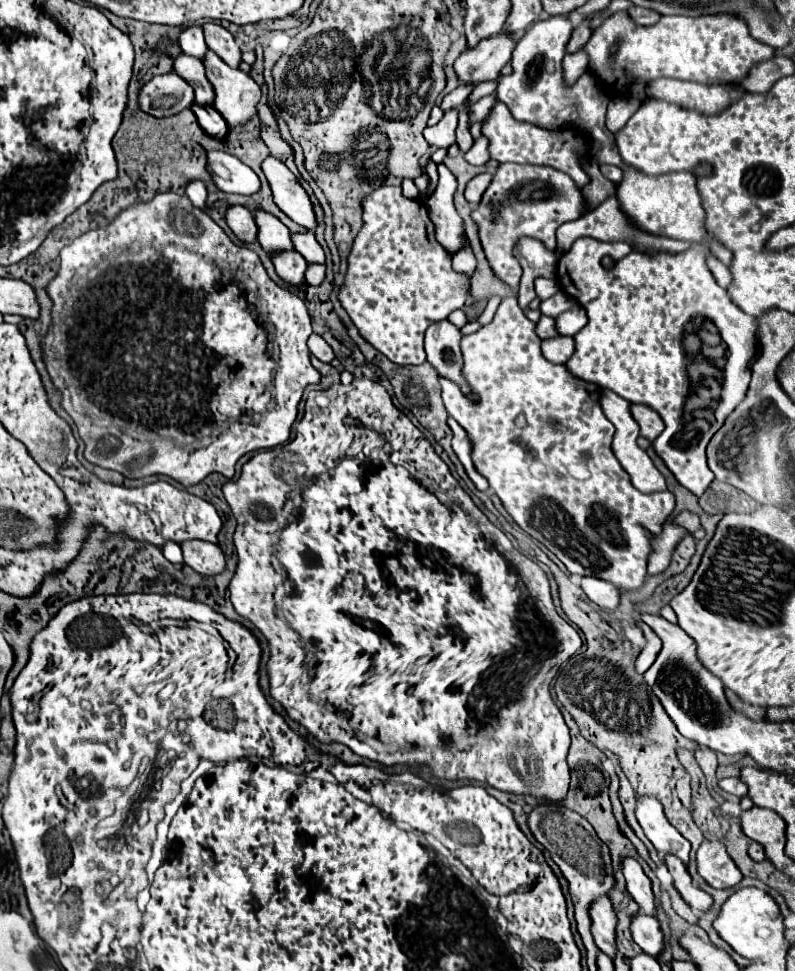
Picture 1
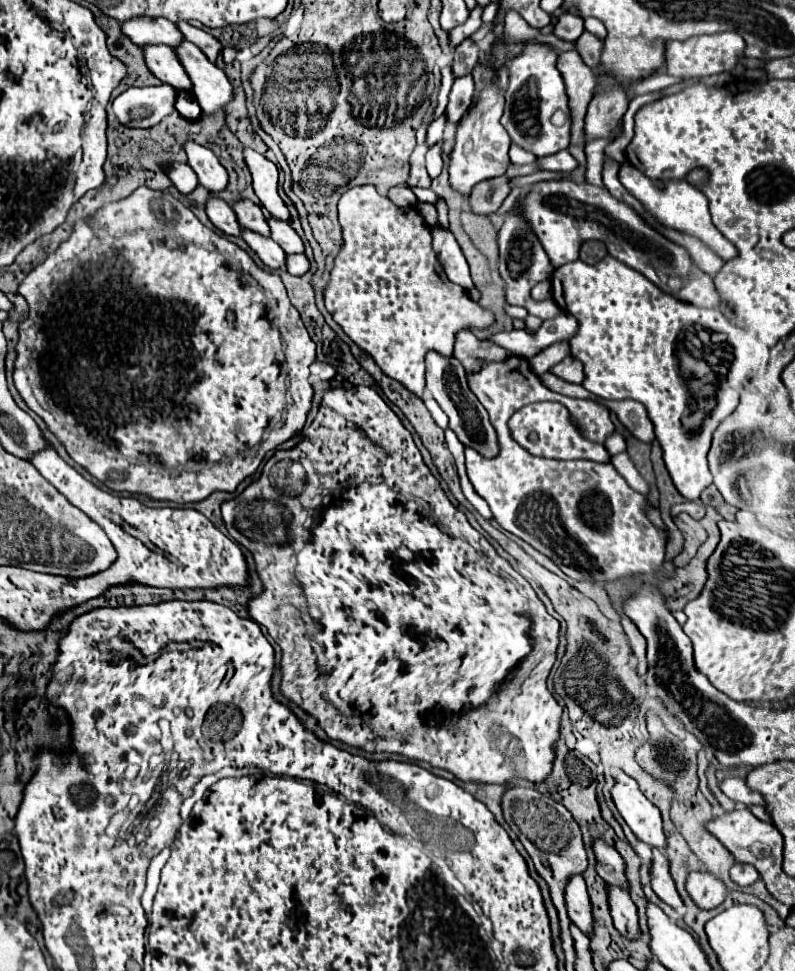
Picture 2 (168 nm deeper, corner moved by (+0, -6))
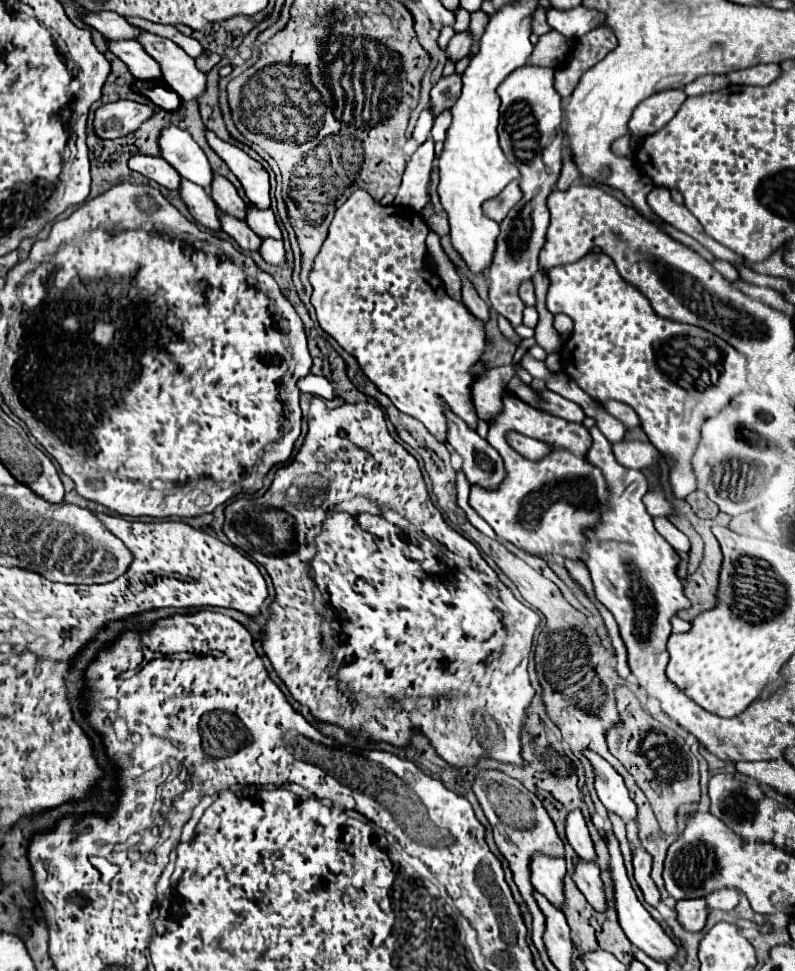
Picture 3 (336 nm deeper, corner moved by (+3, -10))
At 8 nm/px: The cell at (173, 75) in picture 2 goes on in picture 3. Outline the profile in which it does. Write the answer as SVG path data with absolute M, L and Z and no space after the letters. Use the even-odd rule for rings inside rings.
M106 40L108 50L120 58L130 74L138 80L160 80L160 68L156 66L154 58L144 54L144 48L136 40Z

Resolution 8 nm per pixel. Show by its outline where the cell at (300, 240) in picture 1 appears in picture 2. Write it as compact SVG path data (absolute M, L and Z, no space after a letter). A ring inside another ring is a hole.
M271 218L271 238L287 252L287 254L305 254L305 244L301 236L289 226L289 222L281 222Z

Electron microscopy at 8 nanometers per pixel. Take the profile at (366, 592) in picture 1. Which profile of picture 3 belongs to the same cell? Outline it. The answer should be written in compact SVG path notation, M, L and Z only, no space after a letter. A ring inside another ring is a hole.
M312 398L312 404L310 404L310 412L308 412L308 434L306 434L306 440L304 440L304 444L302 444L302 448L300 448L300 450L298 450L298 454L296 454L296 456L294 456L294 458L292 458L292 462L288 462L288 464L286 464L286 466L282 466L282 468L280 468L280 470L278 470L278 474L276 474L276 478L274 478L274 486L288 486L288 484L290 484L290 488L288 488L288 490L286 490L286 492L284 492L284 494L282 494L282 498L284 498L284 504L278 504L278 502L268 502L268 498L270 498L270 496L272 496L272 494L274 494L274 490L270 490L270 492L268 492L268 494L266 494L266 496L264 496L264 500L250 500L250 498L240 498L240 500L234 500L234 502L230 502L230 504L228 504L228 506L226 506L226 510L224 510L224 514L226 514L226 520L224 520L224 534L226 534L226 536L228 536L228 540L230 540L230 542L232 542L232 544L234 544L234 546L236 546L236 548L240 548L240 550L242 550L242 552L244 552L244 554L246 554L246 556L250 556L250 558L252 558L252 560L256 560L256 562L258 562L258 564L262 564L262 566L264 566L264 568L266 568L266 572L268 572L268 574L270 574L270 578L272 578L272 582L274 582L274 588L276 588L276 600L274 600L274 604L272 604L272 610L274 610L274 614L272 614L272 618L270 618L270 620L268 620L268 626L266 626L266 638L264 638L264 652L266 652L266 656L268 656L268 658L270 658L270 662L272 662L272 668L274 668L274 672L276 672L276 674L278 674L278 676L280 676L280 680L282 680L282 682L284 682L284 684L286 684L286 688L288 688L288 690L290 690L290 694L292 694L292 698L294 698L294 700L296 700L296 702L300 702L300 704L304 704L304 706L308 706L308 708L310 708L310 712L312 712L312 716L314 716L314 718L316 718L316 720L322 720L322 722L332 722L332 724L336 724L336 726L340 726L340 728L344 728L344 730L350 730L350 732L356 732L356 734L358 734L358 736L364 736L364 738L370 738L370 740L384 740L384 742L390 742L390 744L392 744L392 746L406 746L406 744L408 744L408 742L410 742L410 740L406 740L406 738L410 738L410 736L412 736L412 732L420 732L420 734L424 734L424 736L426 736L426 738L430 738L430 742L432 742L432 744L434 744L434 748L436 748L436 752L438 752L438 756L442 756L442 758L444 758L444 760L446 760L446 762L448 762L448 764L452 764L452 766L456 766L456 768L462 768L462 766L476 766L476 760L478 760L478 758L480 758L480 756L486 756L486 758L494 758L494 760L500 760L500 762L508 762L508 764L522 764L522 756L520 756L520 728L522 728L522 720L524 720L524 718L526 718L526 708L528 708L528 706L530 706L530 702L532 702L532 698L534 698L534 688L532 688L532 686L530 686L530 680L528 680L528 672L526 672L526 660L528 660L528 656L530 656L530 652L532 652L532 650L530 650L530 642L532 642L532 634L534 634L534 630L536 630L536 626L538 626L538 622L540 622L540 616L538 616L538 614L536 614L536 612L534 612L534 610L532 610L532 608L528 608L528 606L524 606L524 604L520 604L520 602L518 602L518 600L516 600L516 598L514 598L514 596L512 596L512 592L510 592L510 590L508 590L508 588L506 588L506 586L504 586L504 584L502 584L502 582L500 582L500 580L498 580L498 576L496 576L496 572L494 572L494 570L492 570L492 568L490 568L490 566L488 566L488 564L486 564L486 562L484 562L484 558L482 558L482 556L480 556L480 552L478 552L478 548L476 548L476 546L474 546L474 544L472 544L472 542L470 542L470 540L468 540L468 538L464 538L464 536L462 536L462 534L460 534L460 532L456 532L456 530L454 530L454 528L452 528L452 526L448 526L448 524L446 524L446 522L444 522L444 518L442 518L442 514L441 514L441 513L440 513L440 511L439 511L439 510L438 510L438 509L437 509L437 508L436 508L436 507L435 507L435 506L434 506L434 504L433 504L433 503L432 503L432 502L430 502L430 498L428 498L428 494L426 494L426 486L424 486L424 480L422 480L422 474L420 474L420 468L418 468L418 462L416 462L416 458L414 458L414 456L410 456L410 454L408 454L408 452L406 452L406 450L404 450L404 448L402 448L402 446L400 446L400 444L398 444L398 442L396 442L396 440L394 440L394 438L392 438L392 436L390 436L390 432L388 432L388 426L386 426L386 418L384 418L384 410L382 410L382 408L380 408L380 406L378 406L378 404L370 404L370 402L362 402L362 404L356 404L356 406L338 406L338 408L334 408L334 410L330 410L330 408L328 408L328 406L326 406L326 404L324 404L324 400L322 400L322 398ZM374 464L376 464L376 466L374 466ZM324 478L327 478L327 479L328 479L328 481L327 481L327 482L330 482L330 485L331 485L331 484L333 484L333 483L336 483L336 484L340 484L340 485L339 485L339 487L338 487L338 488L340 488L340 490L339 490L339 491L340 491L340 492L341 492L341 491L342 491L342 490L344 490L344 491L358 491L358 496L363 496L363 497L366 497L366 498L372 498L372 500L376 500L376 502L378 502L378 506L380 506L380 510L383 510L383 509L384 509L384 508L390 508L390 509L392 509L392 511L393 511L393 512L395 512L395 514L397 514L397 518L396 518L396 517L395 517L395 519L389 519L389 518L387 518L387 516L386 516L386 514L384 514L384 513L383 513L383 512L382 512L382 518L384 518L384 519L385 519L385 520L387 520L387 521L389 521L389 522L391 522L391 523L392 523L392 524L393 524L393 525L394 525L394 526L392 526L392 524L388 524L388 522L384 522L384 520L382 520L382 518L350 518L350 516L348 516L348 514L344 514L344 512L336 512L336 514L332 514L332 515L330 515L330 516L329 516L329 517L328 517L328 518L327 518L327 519L326 519L326 520L325 520L325 521L324 521L324 523L323 523L323 525L322 525L322 530L320 530L320 534L318 534L318 536L316 536L316 558L314 558L314 556L312 556L312 534L300 534L300 516L302 516L302 512L304 512L304 516L308 516L308 520L310 520L310 518L312 518L312 512L310 512L310 508L304 508L304 496L302 496L302 498L300 498L300 500L294 500L294 494L312 494L312 496L316 496L316 502L318 502L318 504L316 504L316 506L322 506L322 504L324 504ZM360 485L361 485L361 486L360 486ZM360 488L361 488L361 489L360 489ZM346 489L347 489L347 490L346 490ZM430 516L434 516L434 518L430 518ZM396 527L397 527L397 528L396 528ZM398 529L399 529L399 530L398 530ZM432 540L434 540L434 542L432 542ZM442 546L444 546L444 548L442 548ZM310 566L312 566L312 574L310 574ZM334 580L336 580L336 582L334 582ZM390 596L392 596L392 598L390 598ZM428 600L430 600L430 602L428 602ZM428 604L430 604L430 606L428 606ZM500 650L502 650L502 654L500 654ZM488 654L500 654L500 658L492 658L492 660L490 660L490 662L488 662ZM484 662L488 662L488 664L486 664L486 672L484 672ZM416 700L420 700L420 702L416 702Z

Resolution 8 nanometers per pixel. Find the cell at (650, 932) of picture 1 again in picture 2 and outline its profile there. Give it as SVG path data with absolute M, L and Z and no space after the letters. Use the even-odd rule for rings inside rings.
M613 886L607 888L611 890L611 916L615 928L629 940L637 940L641 936L641 928L639 928L639 916L633 900L625 890L615 890Z

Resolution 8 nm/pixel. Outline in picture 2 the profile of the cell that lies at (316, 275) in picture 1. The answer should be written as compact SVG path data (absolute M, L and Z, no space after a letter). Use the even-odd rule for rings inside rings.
M295 254L295 256L287 256L287 272L293 276L303 276L307 274L311 268L311 262L307 260L307 256L303 254Z

